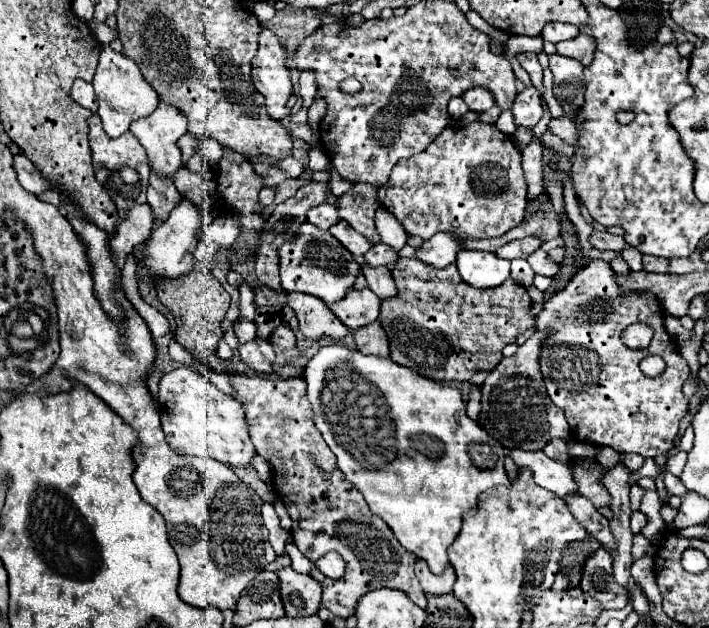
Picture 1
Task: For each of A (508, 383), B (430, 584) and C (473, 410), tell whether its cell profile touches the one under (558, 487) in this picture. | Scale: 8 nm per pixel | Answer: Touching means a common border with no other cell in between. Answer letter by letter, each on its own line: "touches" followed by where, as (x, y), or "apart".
A: touches (526, 450)
B: apart
C: apart

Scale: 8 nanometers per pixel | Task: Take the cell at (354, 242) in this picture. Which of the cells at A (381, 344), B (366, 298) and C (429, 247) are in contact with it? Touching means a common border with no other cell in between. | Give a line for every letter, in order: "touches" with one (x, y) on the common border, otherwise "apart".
A: apart
B: apart
C: apart

